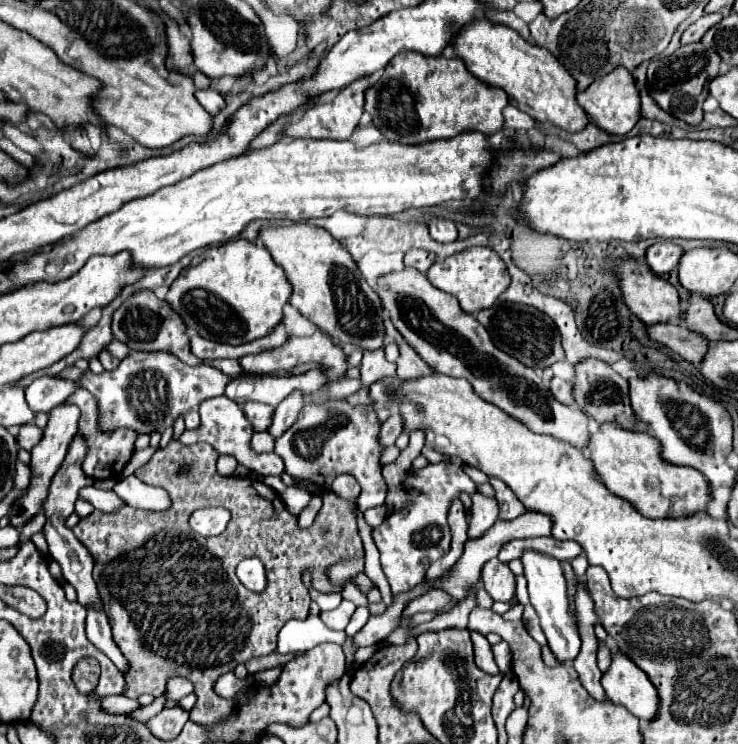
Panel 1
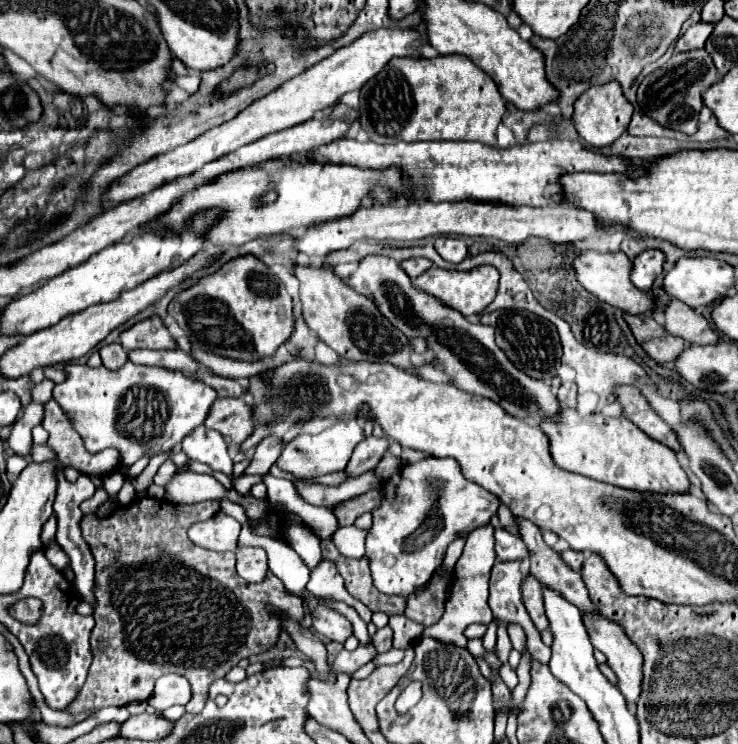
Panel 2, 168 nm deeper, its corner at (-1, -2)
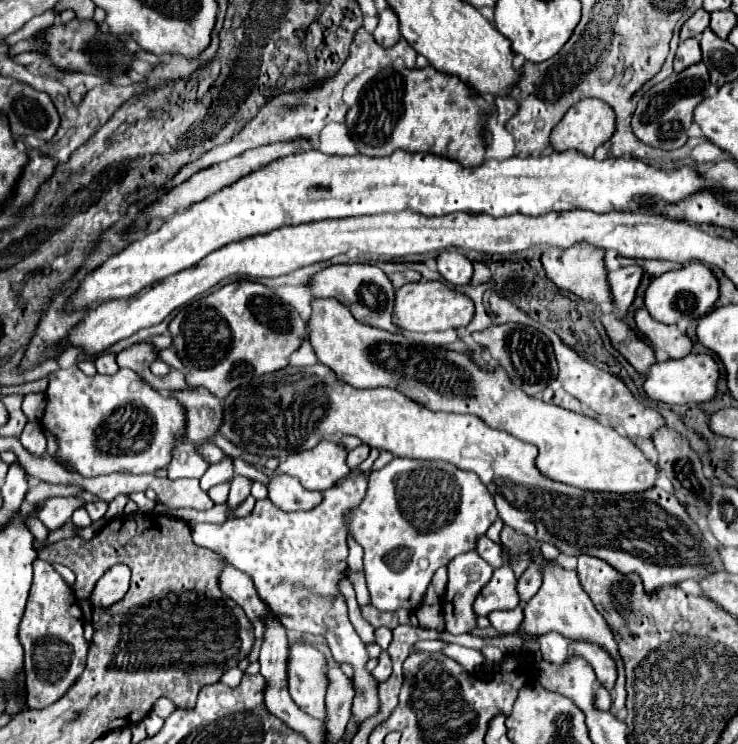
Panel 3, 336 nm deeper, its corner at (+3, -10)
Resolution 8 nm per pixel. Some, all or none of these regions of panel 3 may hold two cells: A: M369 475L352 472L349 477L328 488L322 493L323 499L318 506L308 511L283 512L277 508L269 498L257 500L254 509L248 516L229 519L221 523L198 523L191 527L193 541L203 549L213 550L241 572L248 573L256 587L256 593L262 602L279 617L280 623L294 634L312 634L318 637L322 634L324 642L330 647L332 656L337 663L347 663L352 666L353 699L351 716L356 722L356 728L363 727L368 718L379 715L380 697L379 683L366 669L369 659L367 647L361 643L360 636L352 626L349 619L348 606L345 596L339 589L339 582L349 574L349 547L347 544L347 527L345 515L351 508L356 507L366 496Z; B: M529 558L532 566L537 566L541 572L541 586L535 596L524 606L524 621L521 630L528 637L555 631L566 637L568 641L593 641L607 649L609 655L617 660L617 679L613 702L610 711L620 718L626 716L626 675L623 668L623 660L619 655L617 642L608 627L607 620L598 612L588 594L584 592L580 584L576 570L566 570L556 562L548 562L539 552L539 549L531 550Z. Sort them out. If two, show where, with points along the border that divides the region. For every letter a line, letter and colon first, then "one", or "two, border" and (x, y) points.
A: one
B: one

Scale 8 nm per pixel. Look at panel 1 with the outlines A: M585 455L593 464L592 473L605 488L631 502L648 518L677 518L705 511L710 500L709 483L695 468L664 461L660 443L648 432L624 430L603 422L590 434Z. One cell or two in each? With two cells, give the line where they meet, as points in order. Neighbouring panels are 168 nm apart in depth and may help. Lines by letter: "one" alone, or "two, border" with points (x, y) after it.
A: one

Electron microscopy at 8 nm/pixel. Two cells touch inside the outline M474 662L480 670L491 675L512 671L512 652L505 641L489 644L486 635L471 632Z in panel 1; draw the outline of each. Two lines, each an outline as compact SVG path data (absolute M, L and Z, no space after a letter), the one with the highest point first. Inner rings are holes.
M471 632L470 637L473 643L475 665L487 674L500 674L492 652L492 644L489 644L486 635Z
M501 640L498 644L492 645L492 652L500 673L512 671L512 652L505 641Z

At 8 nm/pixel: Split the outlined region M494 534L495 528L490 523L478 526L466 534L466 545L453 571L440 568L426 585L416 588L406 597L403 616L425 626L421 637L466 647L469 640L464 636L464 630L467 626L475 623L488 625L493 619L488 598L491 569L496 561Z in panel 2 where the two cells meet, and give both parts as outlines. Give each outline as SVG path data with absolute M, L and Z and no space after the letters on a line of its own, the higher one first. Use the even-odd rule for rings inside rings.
M490 523L478 526L466 534L466 545L453 568L453 586L442 616L436 624L424 627L421 637L431 637L440 642L466 647L469 640L464 636L464 630L467 626L475 623L488 625L493 619L493 614L488 607L488 598L491 569L496 561L494 534L495 528Z
M443 568L435 571L426 585L416 588L406 597L403 616L422 626L436 624L450 597L452 586L452 572Z

